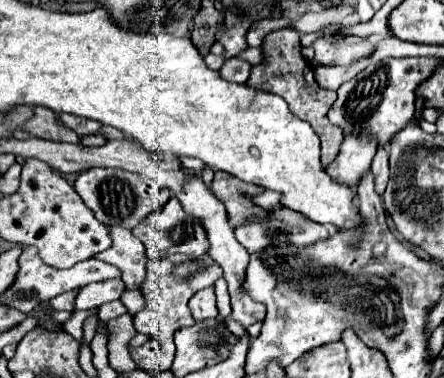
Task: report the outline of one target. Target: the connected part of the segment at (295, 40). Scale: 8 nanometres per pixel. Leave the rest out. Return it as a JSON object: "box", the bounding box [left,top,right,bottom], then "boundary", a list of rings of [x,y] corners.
{"box":[249,28,343,166],"boundary":[[[283,28],[283,30],[277,30],[277,32],[271,32],[267,38],[265,38],[265,44],[263,44],[263,50],[265,50],[265,62],[255,66],[253,72],[251,72],[251,78],[249,78],[249,86],[253,88],[263,88],[263,90],[275,90],[277,96],[281,96],[283,100],[287,100],[287,106],[289,110],[309,122],[313,126],[313,130],[319,134],[321,138],[321,162],[323,166],[329,166],[337,152],[339,152],[339,146],[341,146],[341,136],[343,136],[343,130],[335,124],[329,122],[327,118],[327,112],[333,104],[333,100],[337,98],[335,92],[331,90],[325,90],[321,88],[317,82],[315,82],[315,76],[313,76],[313,68],[311,64],[301,56],[301,44],[299,44],[299,34],[293,30],[293,28]]]}

